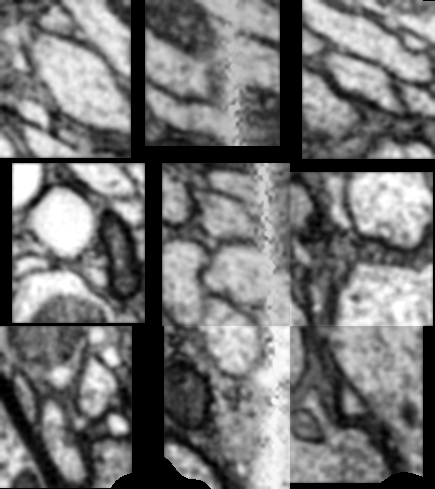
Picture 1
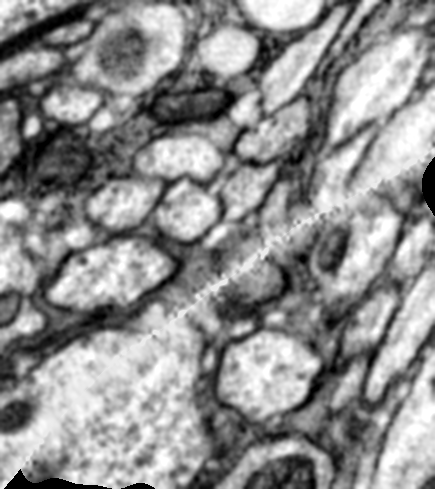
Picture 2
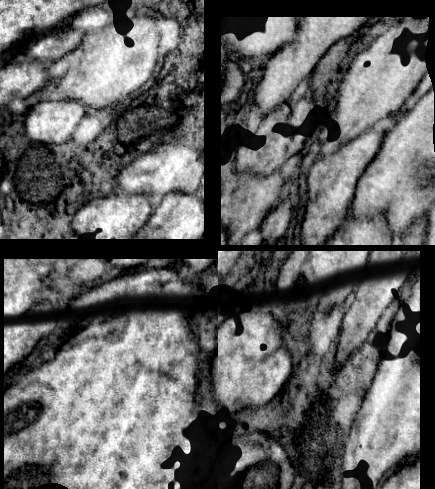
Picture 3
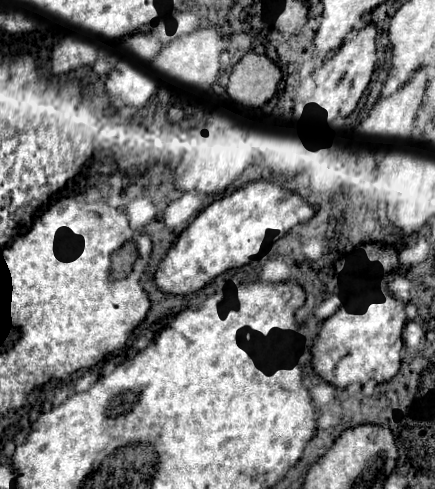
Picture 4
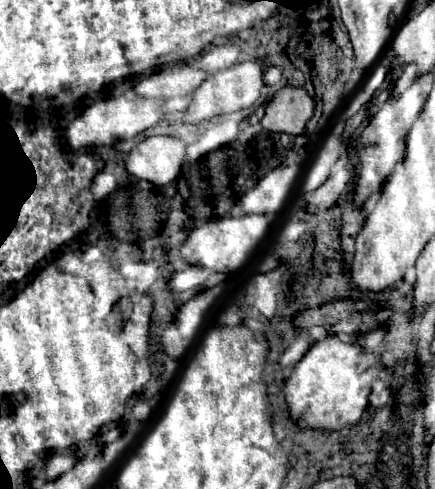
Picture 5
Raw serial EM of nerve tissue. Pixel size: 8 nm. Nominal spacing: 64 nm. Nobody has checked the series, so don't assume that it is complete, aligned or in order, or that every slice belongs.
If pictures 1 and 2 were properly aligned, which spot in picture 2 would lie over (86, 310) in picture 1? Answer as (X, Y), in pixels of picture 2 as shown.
(142, 72)

